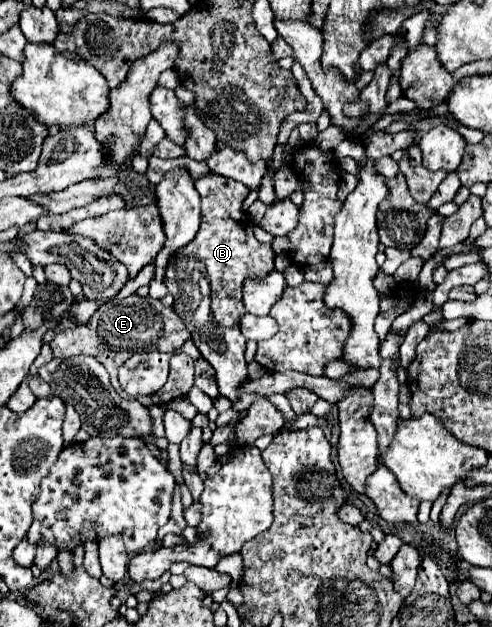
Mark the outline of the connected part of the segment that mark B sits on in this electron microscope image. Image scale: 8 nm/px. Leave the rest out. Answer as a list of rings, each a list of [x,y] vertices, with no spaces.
[[[207,175],[197,179],[201,193],[203,223],[197,237],[179,249],[167,265],[165,285],[175,297],[173,309],[191,331],[201,355],[213,365],[219,393],[231,403],[239,399],[243,383],[249,379],[245,361],[245,337],[241,335],[239,321],[245,313],[241,301],[241,285],[245,277],[263,277],[273,269],[275,251],[271,243],[259,243],[253,235],[253,223],[241,213],[241,203],[249,195],[243,183],[227,177]]]

